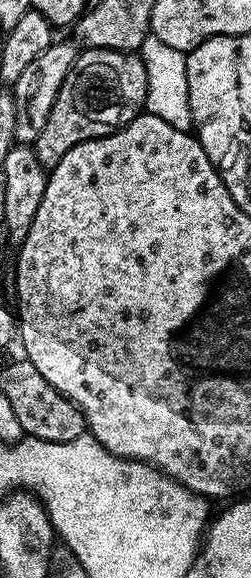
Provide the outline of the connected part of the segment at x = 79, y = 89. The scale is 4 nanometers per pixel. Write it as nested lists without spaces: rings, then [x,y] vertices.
[[[84,48],[76,56],[69,75],[65,75],[65,83],[61,83],[61,91],[57,91],[53,99],[49,120],[35,140],[33,148],[37,159],[44,169],[54,169],[77,143],[124,129],[134,117],[144,112],[146,104],[145,63],[138,52]]]

